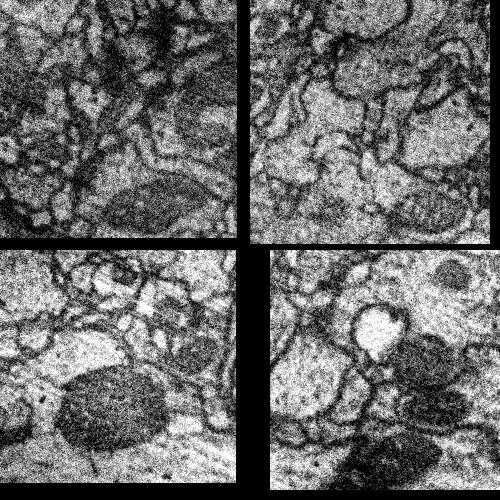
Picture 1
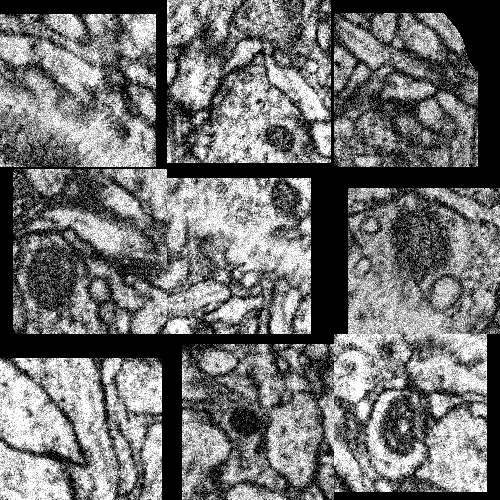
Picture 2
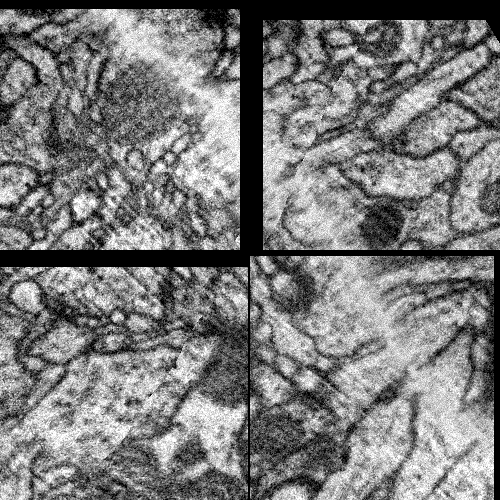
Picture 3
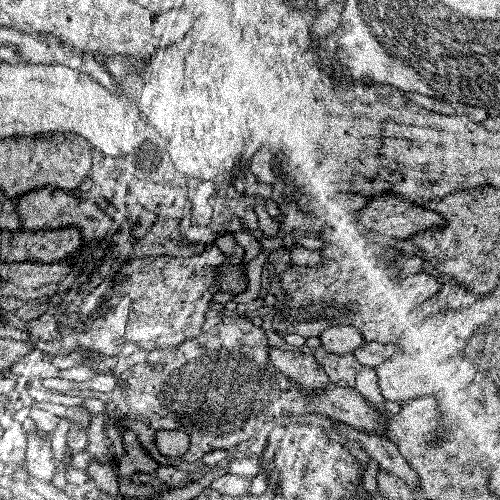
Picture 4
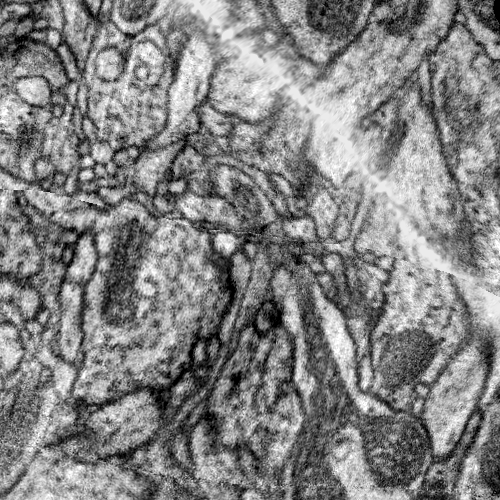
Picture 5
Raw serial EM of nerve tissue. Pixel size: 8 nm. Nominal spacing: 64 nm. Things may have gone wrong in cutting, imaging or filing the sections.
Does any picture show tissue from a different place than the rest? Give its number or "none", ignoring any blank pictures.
1

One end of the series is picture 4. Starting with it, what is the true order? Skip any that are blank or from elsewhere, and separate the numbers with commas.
4, 3, 2, 5

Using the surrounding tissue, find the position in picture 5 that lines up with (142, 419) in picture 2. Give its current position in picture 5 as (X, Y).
(339, 191)

